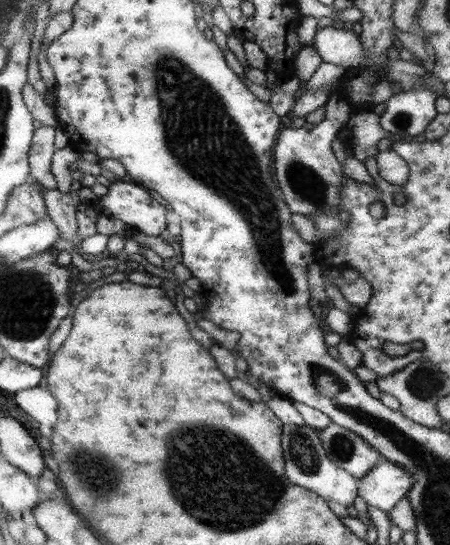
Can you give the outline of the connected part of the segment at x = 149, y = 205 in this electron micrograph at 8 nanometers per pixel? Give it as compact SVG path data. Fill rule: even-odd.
M115 180L108 185L104 195L97 197L90 204L97 206L101 214L120 219L131 230L137 230L145 235L156 236L165 229L165 208L153 200L147 190L135 183Z

